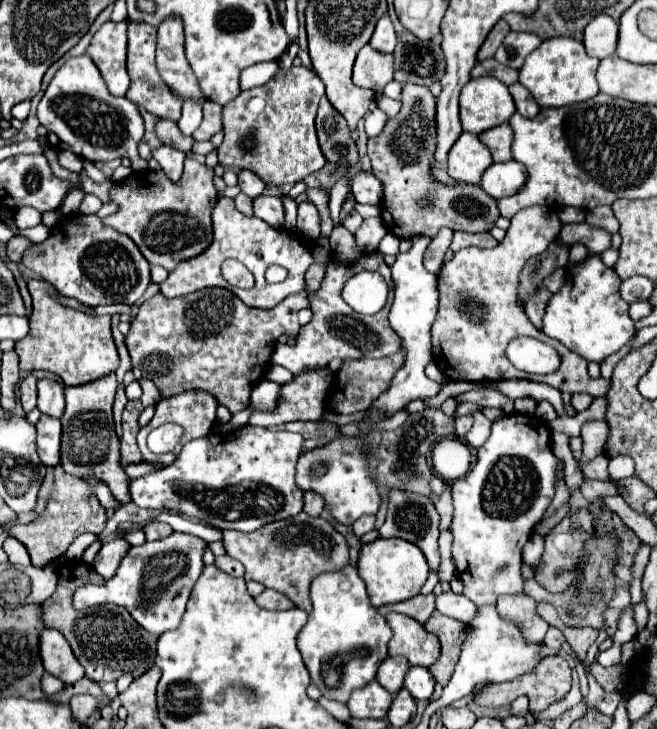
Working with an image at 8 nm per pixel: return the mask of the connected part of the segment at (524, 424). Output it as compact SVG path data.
M509 414L509 416L505 416L505 418L497 420L497 422L493 422L489 440L477 450L477 462L475 462L473 470L471 470L467 476L463 476L463 478L459 478L459 480L453 482L453 506L455 506L455 514L453 514L453 522L451 522L451 526L449 526L449 530L453 532L453 558L457 560L457 574L459 574L459 578L461 578L463 584L465 584L463 594L465 594L471 602L475 602L477 606L495 604L497 596L501 596L501 594L517 594L517 592L523 592L523 578L521 578L521 574L519 574L519 568L521 568L521 550L523 550L525 542L529 540L529 536L531 536L535 524L541 520L543 512L545 512L547 506L551 504L551 500L553 500L553 496L555 496L557 482L559 482L557 474L559 474L559 470L561 470L563 466L565 466L565 462L563 462L561 458L557 458L557 456L553 454L553 450L551 450L551 430L549 430L549 426L547 426L545 422L541 422L541 420L535 418L535 416Z

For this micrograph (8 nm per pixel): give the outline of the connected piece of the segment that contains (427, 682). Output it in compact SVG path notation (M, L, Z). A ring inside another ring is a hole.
M411 666L405 676L405 688L415 700L429 700L435 688L435 678L427 668Z

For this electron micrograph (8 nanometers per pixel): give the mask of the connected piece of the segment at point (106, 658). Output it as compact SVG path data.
M65 560L57 566L59 584L57 590L41 604L41 620L47 628L59 630L71 644L75 658L85 668L85 676L89 680L117 680L119 676L131 672L135 678L149 670L155 662L155 642L157 636L141 630L137 622L133 622L131 614L115 604L101 604L89 610L73 608L73 594L83 584L103 584L103 578L83 560Z

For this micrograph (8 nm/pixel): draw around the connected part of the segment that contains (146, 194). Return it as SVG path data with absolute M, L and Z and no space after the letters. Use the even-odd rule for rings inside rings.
M193 158L185 160L179 182L171 182L163 172L133 172L133 176L115 184L111 200L119 204L119 210L103 218L103 224L127 234L153 266L163 266L167 272L175 270L177 264L203 254L213 242L211 212L217 204L213 168L203 166Z

